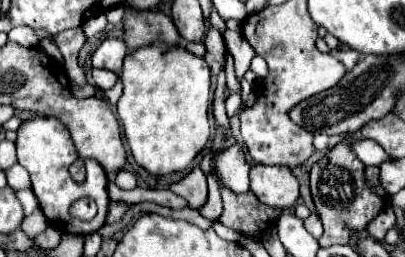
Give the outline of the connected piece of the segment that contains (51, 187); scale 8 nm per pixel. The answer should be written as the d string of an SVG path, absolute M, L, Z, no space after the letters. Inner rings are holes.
M33 117L29 121L23 121L17 129L17 161L19 165L23 165L29 171L31 177L31 189L35 191L35 197L39 201L39 207L43 211L43 215L47 217L49 225L63 231L63 233L71 233L71 235L89 235L95 233L103 227L105 223L105 215L107 215L107 205L109 205L109 197L107 197L107 175L103 171L103 167L93 161L93 159L85 159L85 167L87 167L87 183L75 183L69 175L69 165L73 161L79 159L79 153L73 145L73 139L69 135L69 129L53 119L53 117ZM79 197L91 197L95 199L99 211L91 221L79 221L73 219L69 215L69 207L75 199Z

